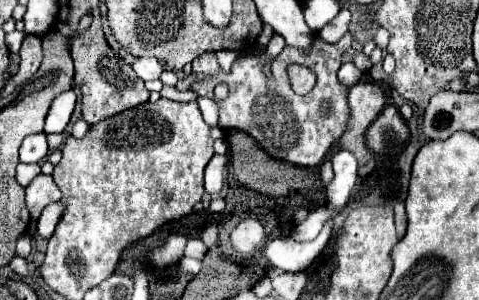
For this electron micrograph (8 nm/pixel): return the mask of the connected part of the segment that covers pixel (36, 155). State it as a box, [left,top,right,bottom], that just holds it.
[19,134,49,164]

